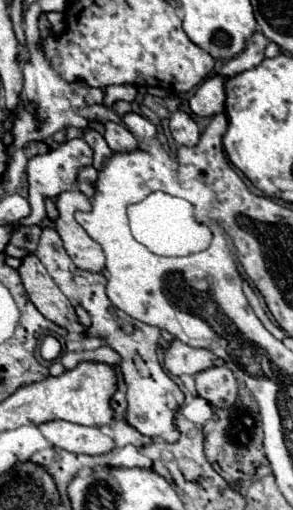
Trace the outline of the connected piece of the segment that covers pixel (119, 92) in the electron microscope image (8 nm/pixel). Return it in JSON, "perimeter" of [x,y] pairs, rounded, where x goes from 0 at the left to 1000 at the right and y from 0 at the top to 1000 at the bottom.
{"perimeter":[[[389,167],[389,171],[362,175],[362,186],[355,186],[348,202],[362,210],[382,210],[396,198],[451,202],[457,194],[464,194],[464,171],[457,167]]]}

